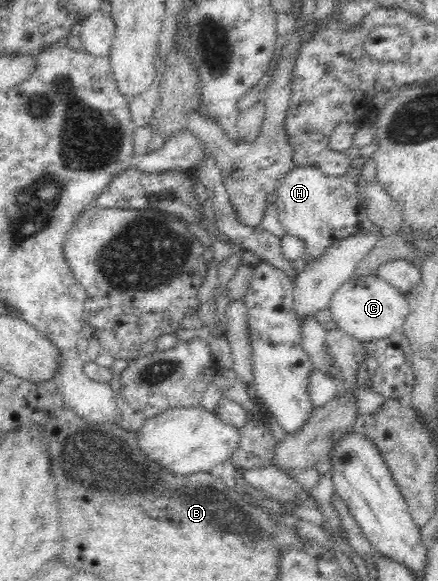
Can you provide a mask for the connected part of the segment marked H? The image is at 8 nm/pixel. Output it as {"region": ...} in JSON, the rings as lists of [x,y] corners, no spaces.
{"region":[[[365,158],[353,160],[347,172],[342,176],[330,176],[319,168],[313,166],[292,167],[282,175],[282,180],[275,186],[274,194],[277,195],[274,206],[277,209],[277,216],[286,233],[298,236],[304,241],[305,254],[302,257],[308,262],[318,258],[328,248],[332,241],[353,235],[360,231],[371,231],[378,229],[368,219],[364,202],[359,198],[357,178],[361,173]]]}

